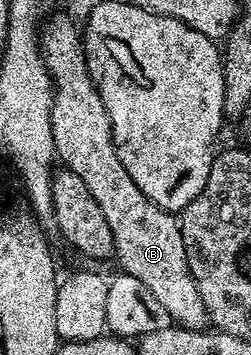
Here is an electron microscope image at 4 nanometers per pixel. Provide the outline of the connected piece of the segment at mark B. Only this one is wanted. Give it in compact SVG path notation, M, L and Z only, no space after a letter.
M51 20L42 25L39 37L39 46L43 53L43 61L47 67L47 73L51 75L51 82L55 85L55 97L51 107L51 125L53 126L53 142L55 154L60 161L63 160L70 171L77 174L89 186L93 198L101 206L101 212L105 214L105 220L109 222L109 228L113 230L115 239L114 259L124 273L133 278L141 278L145 286L149 286L155 297L169 310L172 321L184 328L203 330L208 327L205 302L201 302L201 294L195 285L195 279L191 277L189 262L185 254L185 242L179 229L179 220L172 213L166 212L161 206L154 204L141 190L137 190L137 182L129 178L129 170L121 166L121 158L115 153L115 143L111 137L111 123L109 114L99 97L99 91L91 81L91 75L87 69L87 55L83 53L83 37L80 25L75 25L71 20Z

